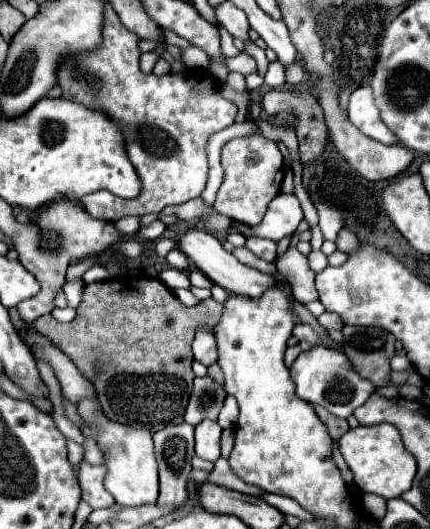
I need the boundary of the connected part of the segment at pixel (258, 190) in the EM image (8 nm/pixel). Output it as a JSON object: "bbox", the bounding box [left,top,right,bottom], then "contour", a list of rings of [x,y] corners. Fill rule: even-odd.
{"bbox":[213,134,283,226],"contour":[[[263,134],[233,138],[221,148],[221,164],[225,176],[213,208],[235,222],[257,226],[263,220],[269,202],[279,194],[283,180],[283,156],[277,144]]]}

